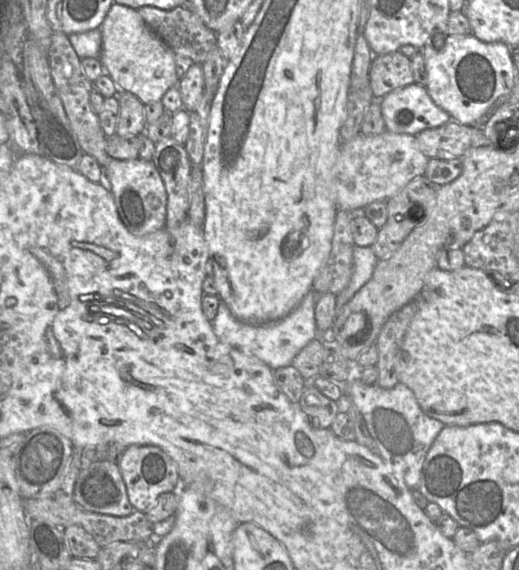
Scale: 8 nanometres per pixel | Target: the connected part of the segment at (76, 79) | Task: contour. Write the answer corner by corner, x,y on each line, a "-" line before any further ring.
59,31
53,32
51,45
48,50
48,61
52,79
62,100
71,128
77,136
81,149
85,154
94,157
99,165
105,168
109,159
113,158
110,158
107,154
106,135
100,126
98,115
93,111
91,106
90,91
93,82
86,77
81,66
81,58
72,47
68,35

